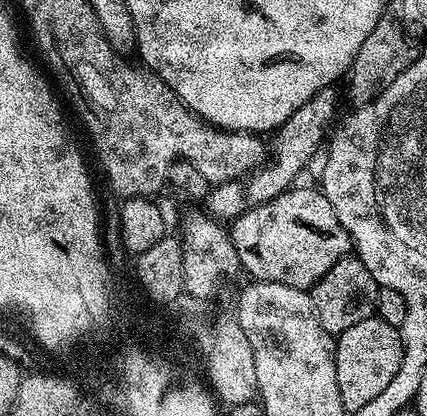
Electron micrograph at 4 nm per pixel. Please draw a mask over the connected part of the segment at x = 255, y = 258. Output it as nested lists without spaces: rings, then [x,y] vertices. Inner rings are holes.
[[[293,187],[276,196],[268,196],[265,204],[260,204],[257,208],[245,207],[244,211],[231,221],[232,245],[240,259],[241,269],[245,273],[248,271],[253,281],[269,280],[291,288],[311,290],[322,278],[322,274],[326,274],[326,270],[334,266],[334,262],[353,251],[352,235],[344,229],[342,222],[338,222],[338,214],[334,214],[323,191],[319,187],[300,187]]]

